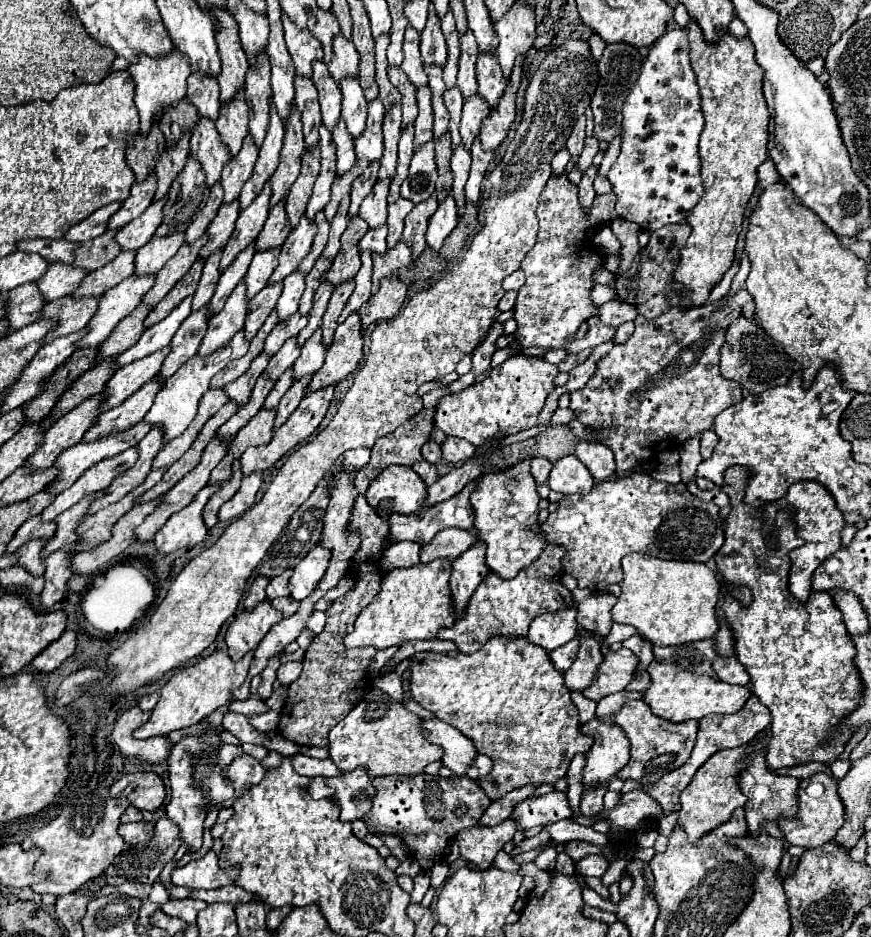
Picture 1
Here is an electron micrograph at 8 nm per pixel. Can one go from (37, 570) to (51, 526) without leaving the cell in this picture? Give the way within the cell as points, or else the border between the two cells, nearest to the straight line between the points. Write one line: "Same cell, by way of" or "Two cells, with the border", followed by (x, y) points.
Two cells, with the border (16, 552), (17, 549), (19, 549), (19, 547), (22, 547), (27, 541), (32, 541), (32, 538), (47, 538), (48, 540)

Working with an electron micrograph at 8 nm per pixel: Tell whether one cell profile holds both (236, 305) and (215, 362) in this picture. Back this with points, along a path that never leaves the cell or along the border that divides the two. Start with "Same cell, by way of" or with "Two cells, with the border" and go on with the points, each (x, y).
Two cells, with the border (198, 354), (214, 353), (214, 350), (225, 346), (226, 342), (229, 342), (230, 338), (238, 330), (244, 328)

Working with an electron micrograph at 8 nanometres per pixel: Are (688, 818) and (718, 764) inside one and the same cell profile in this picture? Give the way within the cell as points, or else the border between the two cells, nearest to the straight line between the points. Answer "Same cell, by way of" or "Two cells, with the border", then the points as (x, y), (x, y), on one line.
Same cell, by way of (703, 797)

